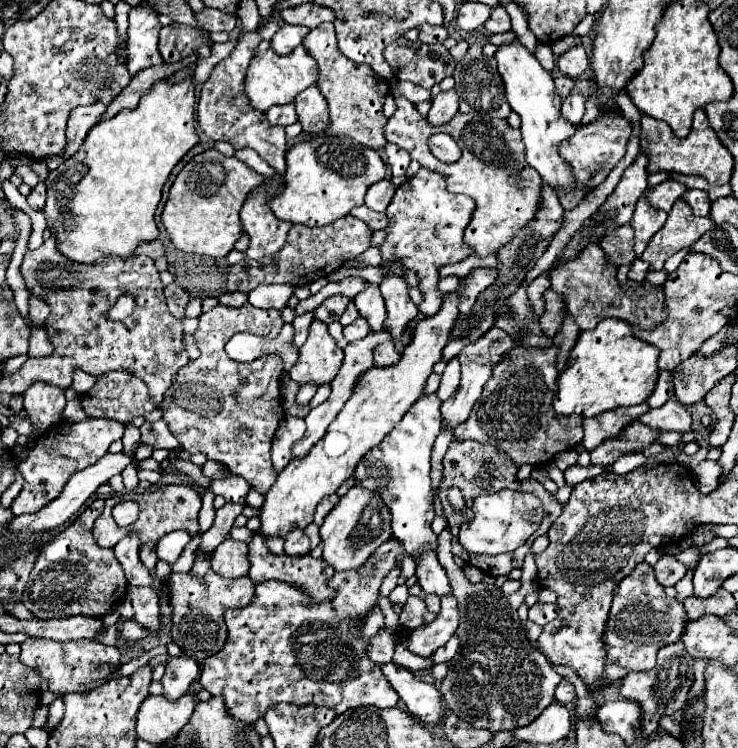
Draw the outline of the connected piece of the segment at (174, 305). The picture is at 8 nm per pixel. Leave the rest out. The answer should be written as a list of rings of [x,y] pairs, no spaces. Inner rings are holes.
[[[172,282],[166,289],[164,289],[164,295],[166,295],[166,301],[168,301],[168,307],[170,311],[178,317],[178,319],[184,319],[184,309],[188,301],[190,301],[190,295],[182,289],[177,283]],[[178,291],[178,293],[176,293]]]

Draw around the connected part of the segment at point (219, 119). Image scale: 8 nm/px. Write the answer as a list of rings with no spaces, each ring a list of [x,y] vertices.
[[[260,27],[250,33],[242,33],[234,51],[220,61],[208,81],[202,85],[202,93],[198,99],[198,125],[200,129],[214,141],[228,141],[234,149],[250,147],[254,149],[262,159],[266,159],[271,167],[278,173],[285,173],[285,154],[287,142],[284,127],[272,127],[262,111],[256,111],[250,107],[248,97],[244,93],[244,77],[246,69],[250,65],[250,59],[254,57],[254,49],[262,41]]]

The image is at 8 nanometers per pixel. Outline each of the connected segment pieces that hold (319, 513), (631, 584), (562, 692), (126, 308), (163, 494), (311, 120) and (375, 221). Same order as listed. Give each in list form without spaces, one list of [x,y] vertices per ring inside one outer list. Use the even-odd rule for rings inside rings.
[[[328,495],[324,501],[320,501],[320,505],[316,507],[316,515],[314,515],[314,523],[320,527],[324,523],[324,517],[338,505],[340,497],[338,495]]]
[[[644,561],[636,565],[636,569],[628,577],[624,577],[620,585],[616,585],[616,597],[612,601],[608,625],[604,631],[604,647],[608,649],[604,681],[598,681],[596,685],[606,683],[614,685],[632,671],[654,669],[658,649],[680,639],[684,621],[686,621],[684,605],[678,603],[676,599],[666,597],[664,587],[654,577],[654,569]]]
[[[566,679],[560,681],[558,689],[556,689],[556,701],[560,705],[570,705],[576,701],[576,691],[574,691],[574,685],[570,685]]]
[[[124,295],[124,297],[120,297],[120,299],[116,301],[116,305],[108,311],[108,319],[122,321],[122,319],[126,319],[132,311],[134,311],[134,297]]]
[[[168,485],[162,487],[154,493],[144,493],[144,495],[136,495],[136,493],[126,493],[126,495],[114,495],[110,499],[106,499],[106,505],[112,507],[114,503],[122,501],[122,499],[130,499],[136,501],[140,507],[140,515],[136,519],[136,523],[128,529],[128,533],[138,531],[138,537],[142,541],[152,539],[158,541],[160,537],[164,537],[170,531],[178,531],[178,529],[186,529],[192,537],[198,535],[198,511],[202,507],[202,499],[198,495],[198,491],[194,491],[192,487],[184,487],[184,485]]]
[[[316,85],[308,87],[306,91],[296,95],[296,115],[298,121],[304,127],[304,133],[310,135],[318,135],[324,129],[328,129],[330,117],[328,117],[328,105],[324,95],[320,93],[320,89]]]
[[[360,205],[360,207],[356,207],[352,213],[350,213],[352,217],[356,217],[356,219],[360,219],[360,221],[364,221],[372,231],[378,231],[378,229],[384,229],[386,227],[386,223],[388,223],[388,219],[386,219],[386,213],[378,213],[378,211],[372,211],[372,209],[368,209],[366,205]]]

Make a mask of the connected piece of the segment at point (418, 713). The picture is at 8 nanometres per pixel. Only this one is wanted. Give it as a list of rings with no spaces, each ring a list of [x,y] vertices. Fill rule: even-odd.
[[[380,663],[384,677],[406,703],[408,713],[422,723],[438,723],[444,715],[440,691],[434,685],[418,681],[408,669],[396,663]]]

